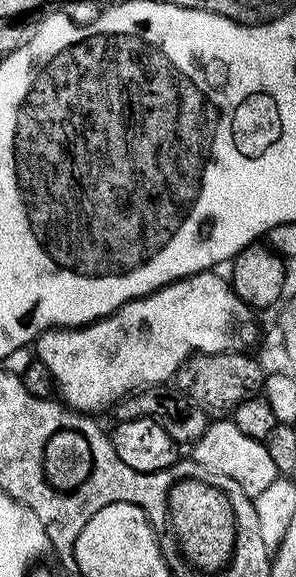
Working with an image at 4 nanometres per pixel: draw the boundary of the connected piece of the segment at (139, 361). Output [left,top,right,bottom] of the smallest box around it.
[33,270,259,410]

